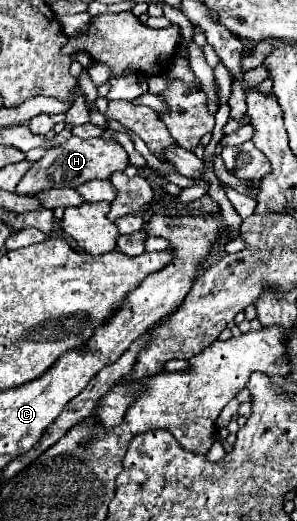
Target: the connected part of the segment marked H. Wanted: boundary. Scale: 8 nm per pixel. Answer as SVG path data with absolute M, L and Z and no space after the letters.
M72 136L62 146L48 150L44 158L34 162L34 166L26 172L26 176L16 186L16 192L32 196L32 194L38 194L50 188L78 188L82 182L88 182L92 178L108 180L114 172L124 172L128 164L130 164L128 154L118 142L104 140L104 138L80 140Z

